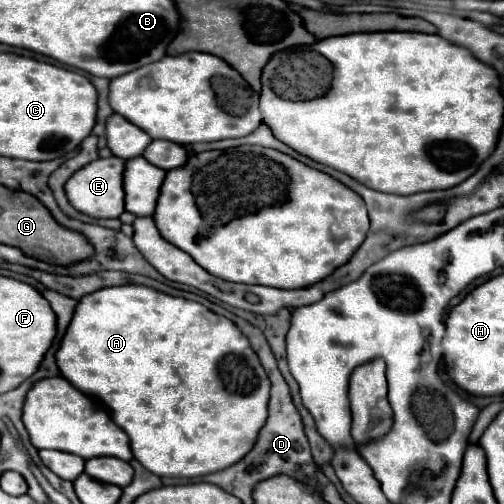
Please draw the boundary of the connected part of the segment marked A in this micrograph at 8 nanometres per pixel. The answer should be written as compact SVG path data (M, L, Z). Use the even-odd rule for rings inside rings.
M139 284L111 286L111 288L103 288L99 292L91 292L91 294L83 296L83 300L79 300L79 304L75 308L73 320L67 326L67 332L61 340L61 346L59 346L57 354L55 354L55 360L57 360L57 366L63 374L63 378L67 378L71 384L75 384L75 388L79 392L85 392L87 396L101 400L109 408L109 414L111 414L113 422L129 436L133 456L141 462L143 468L147 468L149 472L153 472L157 476L195 478L195 476L205 476L205 474L229 468L231 464L237 464L253 448L253 444L257 440L257 434L259 434L259 430L263 428L263 424L267 420L269 378L267 378L267 372L263 370L263 366L259 364L259 358L253 352L245 334L231 320L207 310L199 302L191 302L191 300L185 300L185 298L175 298L175 296L157 292L149 286L139 286ZM229 354L231 354L231 380L227 376L227 366L223 364Z

